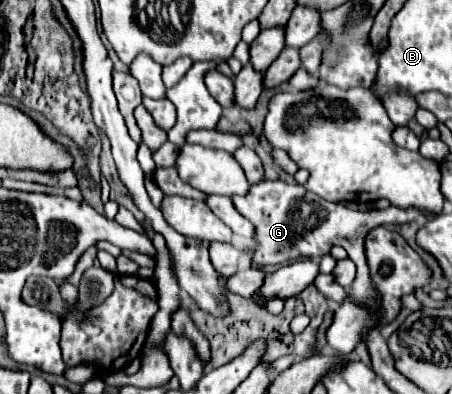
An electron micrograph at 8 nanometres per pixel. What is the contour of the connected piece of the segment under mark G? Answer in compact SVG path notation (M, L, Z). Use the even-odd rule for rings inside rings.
M260 181L248 189L242 197L232 197L234 207L240 215L244 215L254 225L254 267L262 269L268 265L288 265L298 259L322 257L330 251L330 247L340 245L348 251L348 257L356 263L358 273L350 287L350 295L358 303L372 305L376 293L372 291L370 273L364 255L364 237L370 229L378 225L396 225L396 223L412 223L434 217L434 213L422 213L422 209L398 209L390 205L388 209L372 209L372 211L352 211L340 203L330 203L316 193L308 193L302 185L288 185L282 181Z

